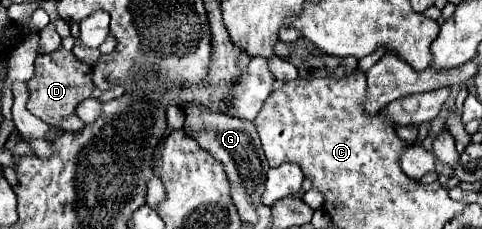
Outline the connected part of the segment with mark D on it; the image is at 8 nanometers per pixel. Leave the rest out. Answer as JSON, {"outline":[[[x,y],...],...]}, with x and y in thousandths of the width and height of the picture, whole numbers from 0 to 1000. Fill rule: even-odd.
{"outline":[[[124,214],[124,223],[108,223],[100,240],[79,240],[71,266],[71,336],[62,354],[54,354],[58,380],[58,450],[54,476],[87,520],[91,537],[120,555],[124,528],[141,502],[158,493],[158,467],[170,432],[183,432],[195,362],[191,362],[191,293],[162,266],[158,240],[149,223]]]}

